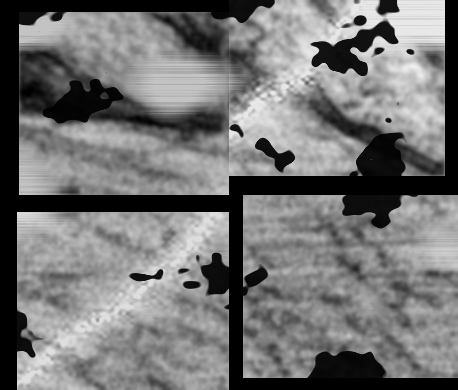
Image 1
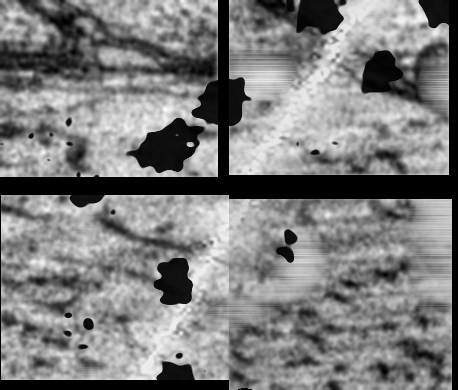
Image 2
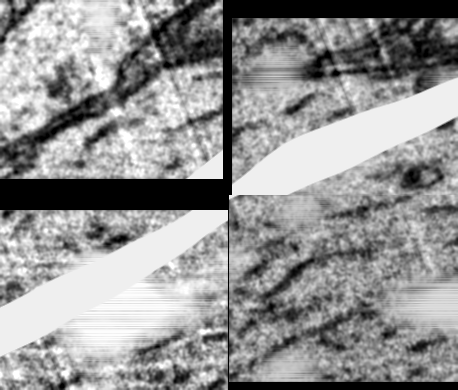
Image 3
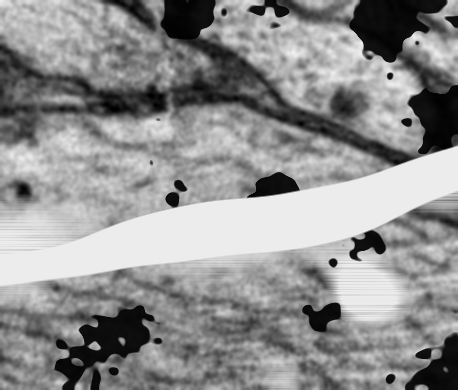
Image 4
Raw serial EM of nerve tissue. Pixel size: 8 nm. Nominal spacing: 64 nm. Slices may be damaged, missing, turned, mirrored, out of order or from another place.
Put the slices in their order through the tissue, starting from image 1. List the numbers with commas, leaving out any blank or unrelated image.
1, 3, 4, 2

